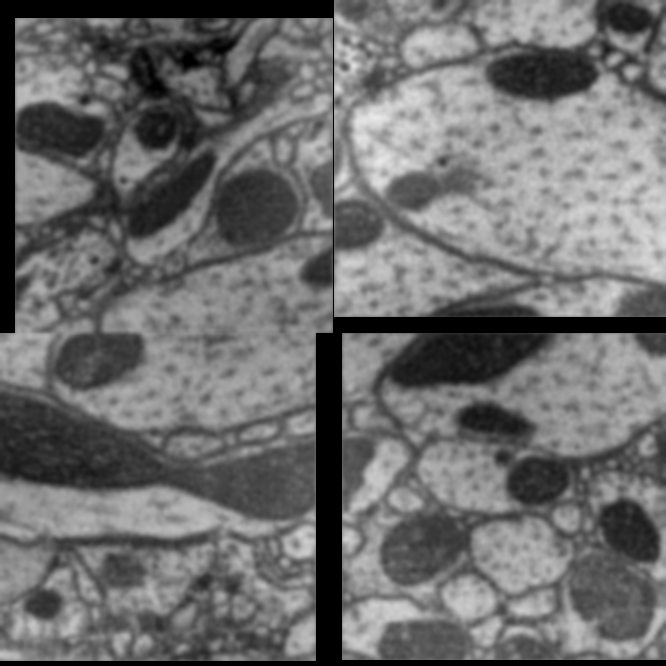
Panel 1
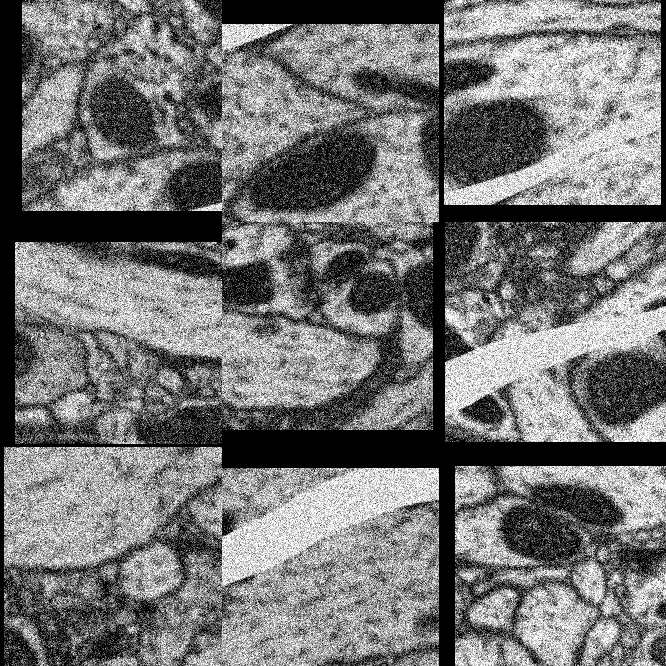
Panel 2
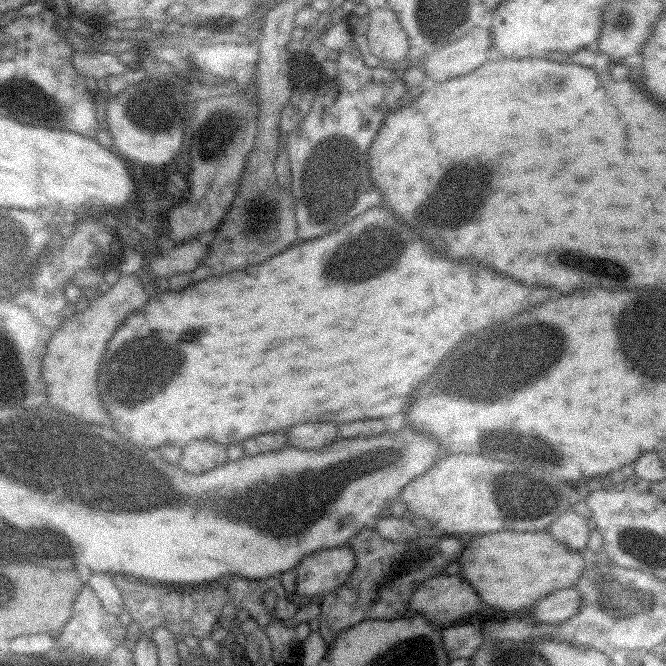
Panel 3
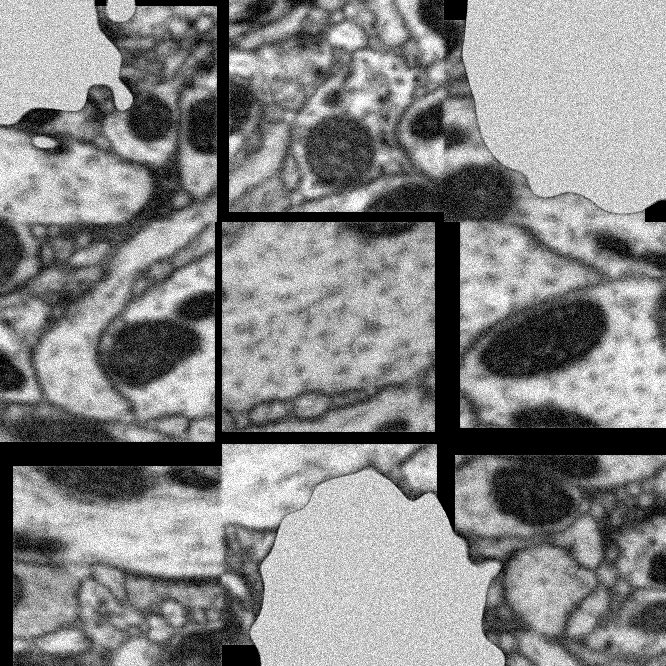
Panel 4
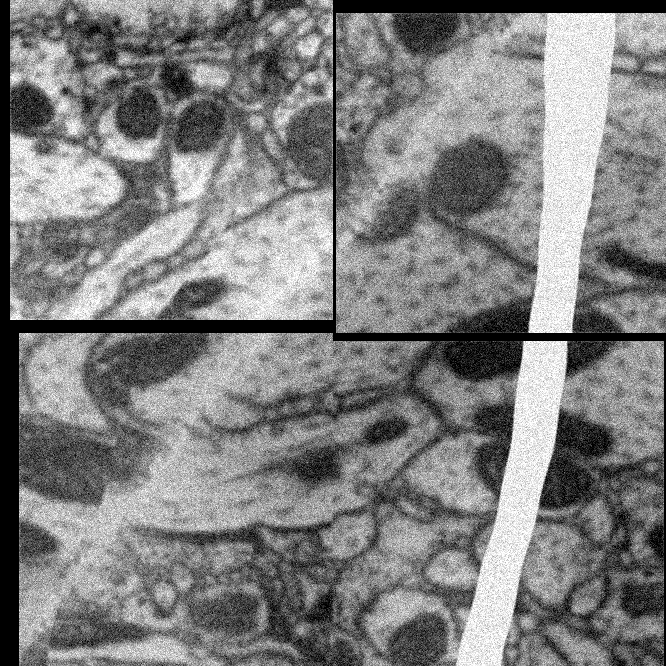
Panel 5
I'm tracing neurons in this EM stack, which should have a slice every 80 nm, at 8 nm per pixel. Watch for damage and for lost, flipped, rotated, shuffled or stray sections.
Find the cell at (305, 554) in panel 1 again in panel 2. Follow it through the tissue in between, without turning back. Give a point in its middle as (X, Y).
(150, 575)

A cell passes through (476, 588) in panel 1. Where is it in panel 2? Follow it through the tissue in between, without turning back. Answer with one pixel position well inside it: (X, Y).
(499, 610)

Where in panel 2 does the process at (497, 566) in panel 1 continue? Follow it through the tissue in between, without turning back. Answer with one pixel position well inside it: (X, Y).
(552, 622)

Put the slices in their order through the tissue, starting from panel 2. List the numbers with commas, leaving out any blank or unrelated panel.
2, 4, 5, 3, 1

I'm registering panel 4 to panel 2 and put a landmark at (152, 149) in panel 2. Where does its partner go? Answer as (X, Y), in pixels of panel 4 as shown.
(370, 178)

